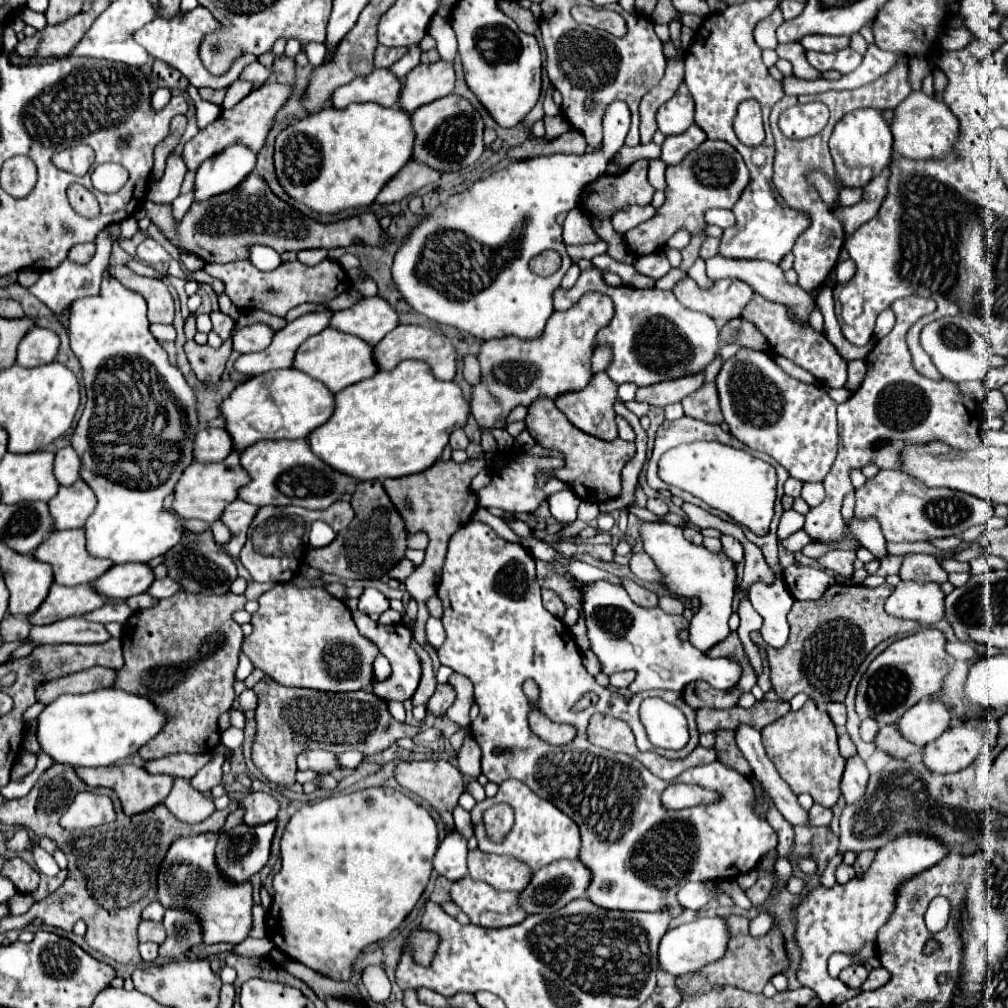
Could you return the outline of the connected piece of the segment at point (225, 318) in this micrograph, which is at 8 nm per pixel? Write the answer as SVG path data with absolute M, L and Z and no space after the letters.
M214 309L214 311L210 313L210 317L212 317L214 331L216 331L222 339L228 339L228 337L230 337L230 331L234 329L234 319L232 319L230 315L218 311L218 309Z

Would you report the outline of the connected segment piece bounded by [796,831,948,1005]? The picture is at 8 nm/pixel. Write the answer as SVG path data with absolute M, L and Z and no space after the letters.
M908 831L906 835L898 835L898 839L890 841L886 847L878 851L874 863L864 875L850 879L846 885L836 883L832 889L814 889L798 907L796 939L798 947L802 949L802 963L798 971L800 983L804 987L814 989L824 1005L844 1003L846 999L858 995L858 989L846 987L840 979L828 975L828 957L834 951L858 951L866 941L876 941L878 929L888 921L894 909L898 885L908 877L928 867L934 867L946 855L948 847L942 847L942 843L938 843L938 837Z

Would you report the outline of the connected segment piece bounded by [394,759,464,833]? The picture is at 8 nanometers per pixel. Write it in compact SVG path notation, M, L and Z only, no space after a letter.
M424 759L424 761L400 761L394 769L394 777L396 781L410 789L412 793L416 793L420 799L428 801L438 813L440 817L444 819L446 827L448 827L448 833L454 831L454 821L452 821L452 809L456 807L458 803L458 797L462 795L464 791L464 777L462 773L450 765L448 761L440 761L440 759Z

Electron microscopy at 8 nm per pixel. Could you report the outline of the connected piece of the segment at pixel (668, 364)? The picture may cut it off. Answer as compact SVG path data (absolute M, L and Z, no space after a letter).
M596 267L584 269L572 289L556 289L552 295L556 311L568 311L578 303L578 299L588 293L598 291L614 301L616 313L610 325L598 331L598 347L610 345L614 359L608 367L608 375L616 383L632 381L638 387L654 385L666 379L678 379L684 375L694 375L704 371L718 355L718 327L702 313L690 311L680 305L672 291L660 289L636 289L636 287L610 287L602 279L602 271Z

